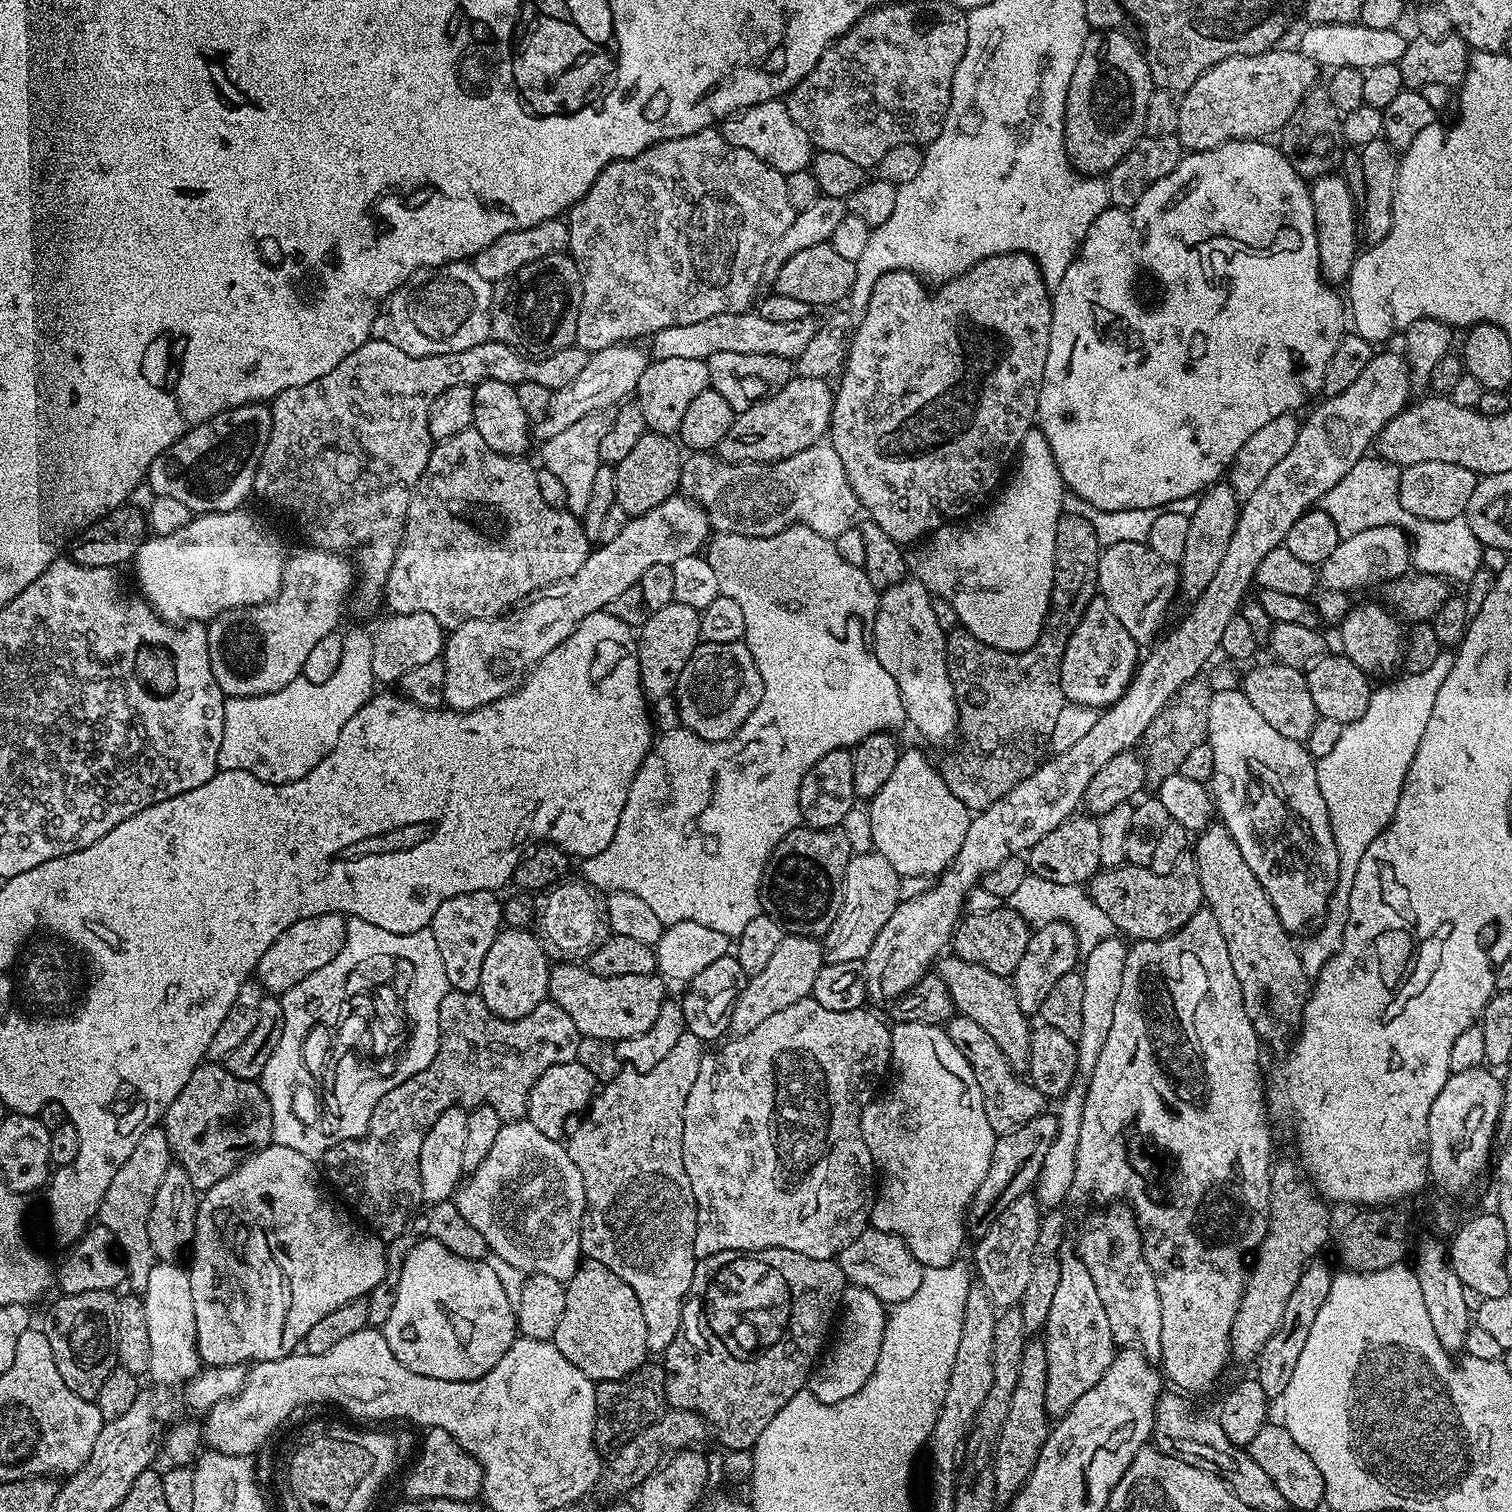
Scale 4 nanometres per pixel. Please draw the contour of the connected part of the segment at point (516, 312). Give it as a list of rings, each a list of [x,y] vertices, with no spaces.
[[[559,252],[550,254],[546,258],[538,258],[538,262],[530,262],[504,280],[495,281],[492,290],[491,339],[510,346],[515,352],[533,358],[543,358],[558,350],[571,348],[576,343],[578,310],[581,302],[582,282],[578,274],[578,266],[572,261],[571,255],[568,252]]]

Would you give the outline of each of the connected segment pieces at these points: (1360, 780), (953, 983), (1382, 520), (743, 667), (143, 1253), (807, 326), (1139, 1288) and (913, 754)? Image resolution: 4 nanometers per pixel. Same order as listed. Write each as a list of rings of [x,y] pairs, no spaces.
[[[1342,730],[1342,738],[1326,758],[1316,761],[1318,774],[1318,790],[1322,790],[1322,798],[1326,802],[1326,810],[1330,818],[1330,830],[1334,834],[1334,846],[1338,846],[1338,878],[1334,886],[1334,894],[1328,903],[1328,910],[1322,917],[1322,923],[1315,929],[1313,936],[1305,935],[1304,941],[1299,941],[1298,951],[1302,970],[1309,974],[1319,974],[1324,969],[1324,963],[1344,945],[1344,927],[1350,914],[1350,886],[1354,886],[1354,874],[1358,874],[1358,862],[1362,862],[1362,854],[1366,854],[1366,846],[1382,834],[1382,830],[1392,820],[1398,798],[1402,794],[1402,786],[1406,774],[1410,770],[1410,762],[1414,762],[1414,754],[1390,754],[1390,752],[1360,752],[1360,734],[1352,734]]]
[[[954,954],[941,955],[938,961],[938,975],[946,986],[955,1011],[966,1018],[974,1018],[974,1022],[978,1022],[978,1026],[982,1026],[982,1030],[986,1030],[986,1034],[994,1038],[998,1050],[1002,1050],[1010,1067],[1017,1074],[1023,1073],[1028,1066],[1032,1028],[1030,1023],[1028,1024],[1029,1013],[1024,1012],[1022,1006],[1018,1006],[1011,979],[994,974],[974,962],[966,962]]]
[[[1369,454],[1359,460],[1324,496],[1322,507],[1334,522],[1340,537],[1358,534],[1359,531],[1371,527],[1400,525],[1411,541],[1411,567],[1417,573],[1425,572],[1431,576],[1440,576],[1449,582],[1457,580],[1461,586],[1467,585],[1474,574],[1485,563],[1486,549],[1474,538],[1474,530],[1470,530],[1470,522],[1465,516],[1446,518],[1445,520],[1420,520],[1410,515],[1402,506],[1398,491],[1401,469],[1389,464],[1375,455]]]
[[[742,642],[700,643],[690,654],[686,670],[678,678],[674,693],[679,723],[703,740],[725,740],[730,738],[754,714],[754,706],[762,702],[764,679]]]
[[[157,1126],[146,1130],[142,1138],[138,1138],[138,1146],[134,1146],[134,1154],[122,1162],[118,1174],[110,1181],[109,1188],[100,1203],[99,1223],[104,1224],[114,1234],[117,1249],[122,1253],[125,1268],[128,1270],[127,1287],[133,1293],[143,1293],[146,1282],[150,1282],[150,1270],[158,1263],[154,1250],[150,1246],[150,1234],[146,1230],[146,1222],[150,1218],[150,1206],[154,1202],[154,1194],[158,1194],[158,1182],[162,1182],[162,1174],[166,1174],[168,1165],[173,1163],[168,1150],[168,1139],[163,1127]]]
[[[749,310],[747,312],[727,312],[726,314],[714,314],[714,318],[705,318],[702,322],[690,322],[690,326],[670,326],[666,330],[653,332],[650,337],[650,356],[652,360],[662,358],[698,358],[708,360],[710,354],[722,354],[727,350],[730,354],[774,354],[789,362],[795,361],[802,350],[806,350],[810,340],[814,338],[818,327],[817,321],[811,315],[802,318],[798,322],[766,322],[759,311]]]
[[[1124,1202],[1109,1204],[1112,1204],[1109,1208],[1092,1212],[1085,1218],[1084,1233],[1076,1244],[1077,1250],[1080,1251],[1078,1260],[1086,1266],[1086,1270],[1090,1270],[1090,1278],[1098,1289],[1098,1298],[1102,1298],[1106,1322],[1110,1322],[1112,1341],[1121,1349],[1135,1348],[1141,1356],[1156,1362],[1161,1359],[1162,1350],[1162,1302],[1158,1298],[1156,1275],[1150,1270],[1148,1260],[1144,1257],[1144,1238],[1135,1211]]]
[[[904,748],[901,751],[894,770],[890,773],[886,786],[878,790],[878,794],[872,797],[867,805],[870,818],[870,831],[873,834],[872,847],[901,878],[908,876],[932,876],[939,877],[940,873],[948,869],[958,850],[962,850],[962,842],[966,838],[966,830],[970,830],[972,816],[970,810],[946,786],[939,771],[916,748]]]

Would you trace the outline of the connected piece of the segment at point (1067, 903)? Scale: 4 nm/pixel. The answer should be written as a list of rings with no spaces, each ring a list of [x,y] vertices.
[[[1029,874],[1014,889],[1014,894],[1008,896],[1006,904],[1018,914],[1022,914],[1022,918],[1032,926],[1059,920],[1070,925],[1074,930],[1077,942],[1080,943],[1080,951],[1084,954],[1094,950],[1094,946],[1098,946],[1098,942],[1109,939],[1114,932],[1110,918],[1106,918],[1106,914],[1102,914],[1102,910],[1094,903],[1091,895],[1078,884],[1046,882],[1042,878]]]

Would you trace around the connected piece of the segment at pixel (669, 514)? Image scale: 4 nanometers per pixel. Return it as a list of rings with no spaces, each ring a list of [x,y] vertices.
[[[677,494],[666,502],[654,506],[654,510],[646,510],[646,514],[634,516],[622,526],[622,534],[618,538],[603,541],[593,547],[588,553],[586,562],[578,574],[568,580],[560,580],[552,585],[550,594],[540,594],[527,605],[524,612],[524,624],[511,624],[508,618],[494,620],[471,620],[462,626],[451,629],[450,635],[444,641],[442,659],[444,662],[444,704],[453,712],[473,712],[475,708],[486,706],[498,698],[508,696],[516,691],[524,682],[525,676],[554,646],[566,642],[570,634],[586,618],[595,612],[607,609],[618,594],[630,590],[630,586],[639,584],[642,574],[650,566],[662,566],[678,562],[678,558],[690,558],[697,555],[707,545],[710,539],[710,525],[708,515],[703,508],[699,508],[693,500]]]

